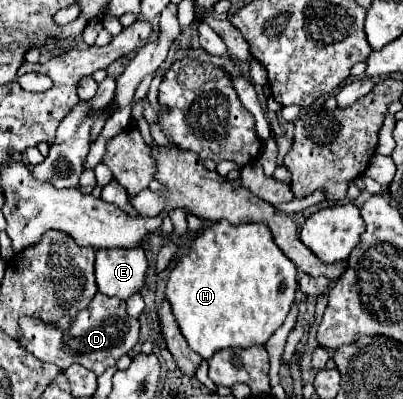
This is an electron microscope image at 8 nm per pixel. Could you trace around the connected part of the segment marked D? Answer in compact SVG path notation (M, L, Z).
M97 294L89 304L89 308L77 314L77 320L69 330L53 328L49 324L41 324L41 320L27 316L21 318L19 324L21 324L19 344L25 350L29 350L35 358L51 362L59 370L67 370L73 362L79 362L81 366L93 370L97 376L101 376L109 366L115 366L115 362L123 354L129 354L139 340L139 322L127 316L125 304L121 300L109 298L105 294Z

